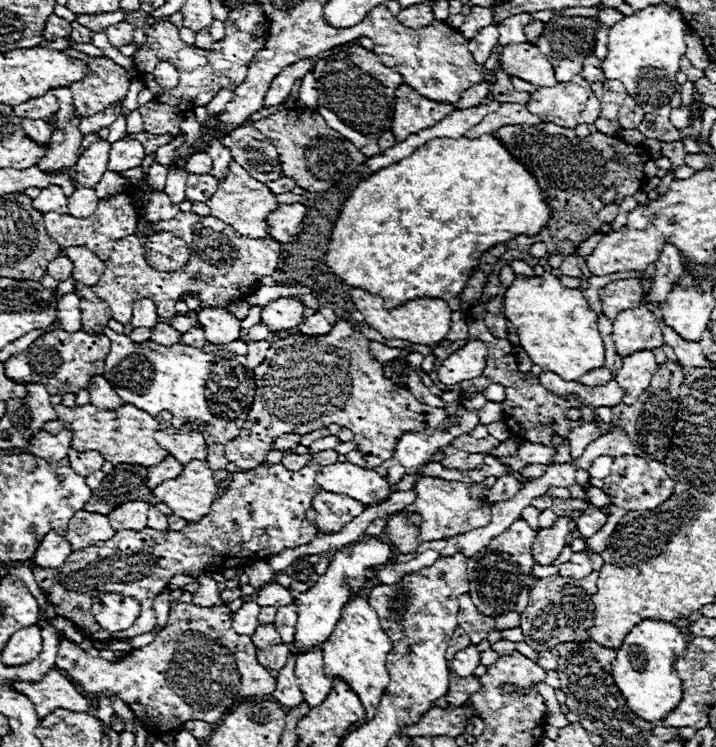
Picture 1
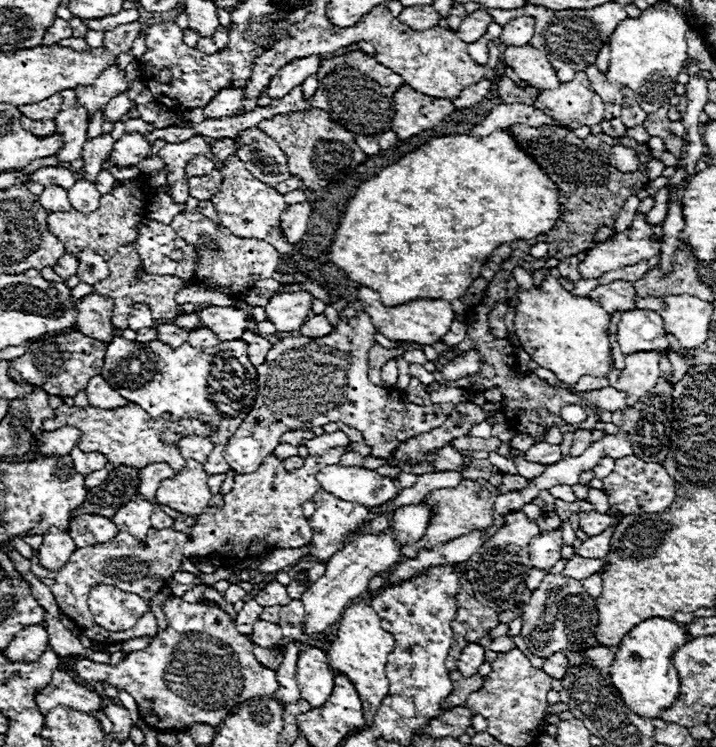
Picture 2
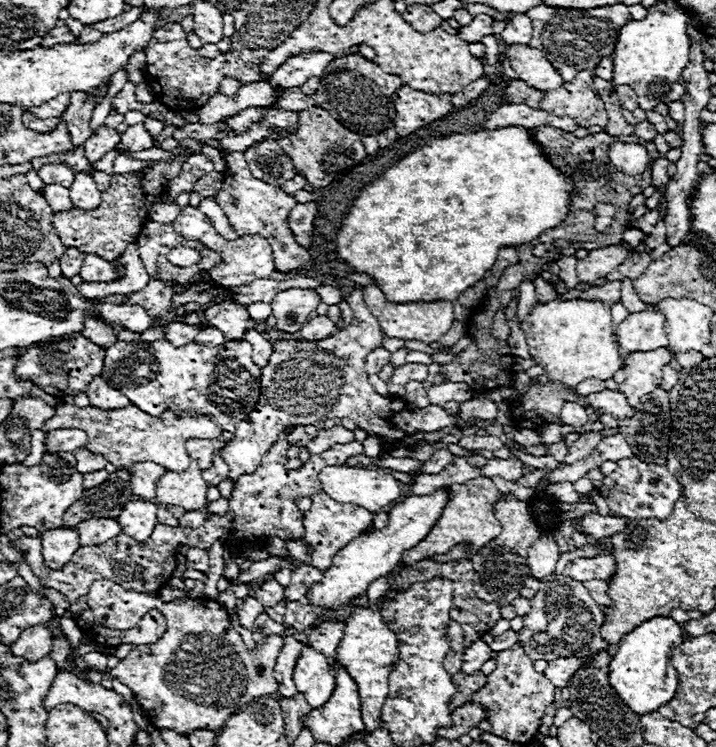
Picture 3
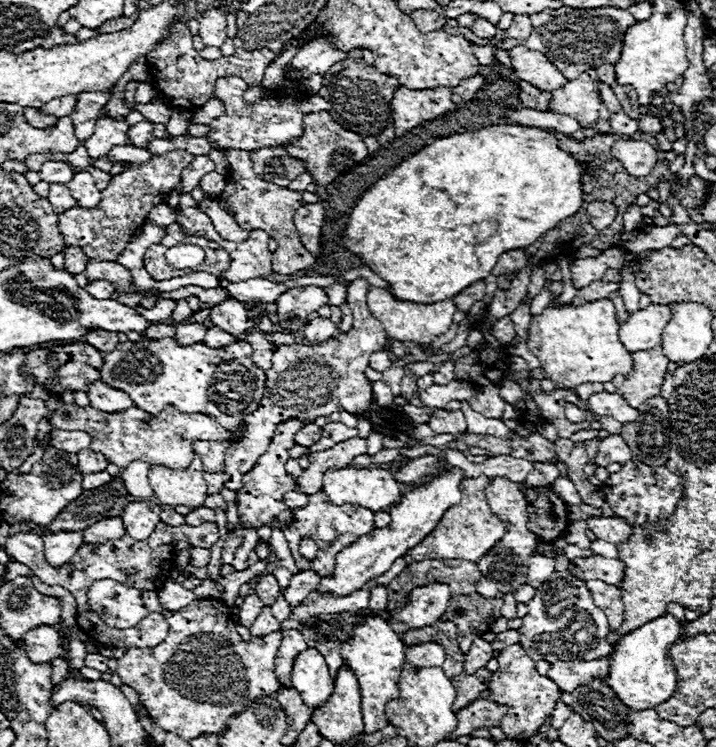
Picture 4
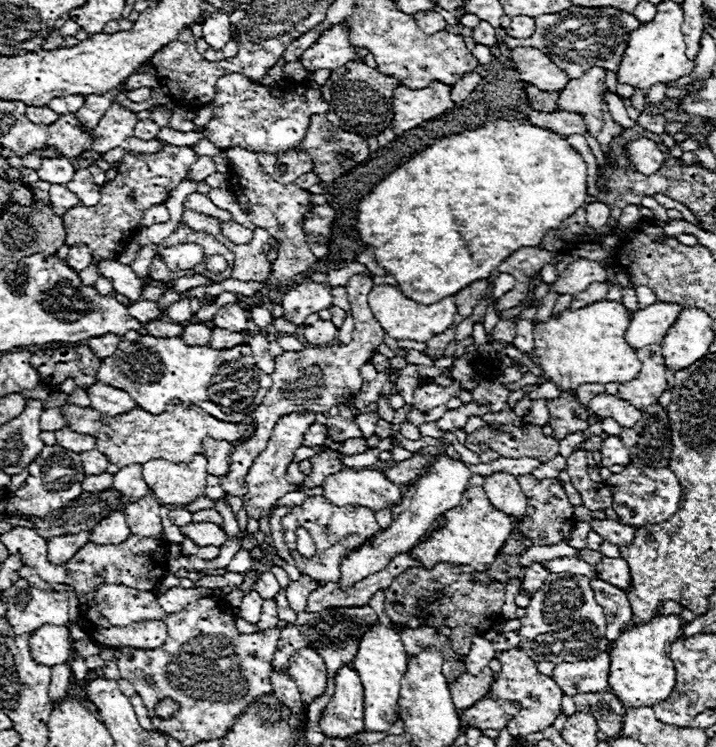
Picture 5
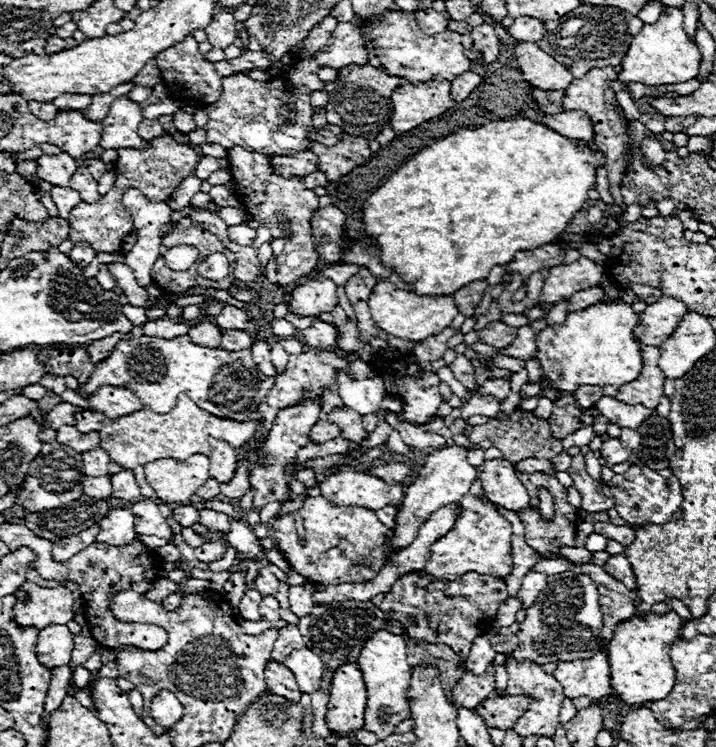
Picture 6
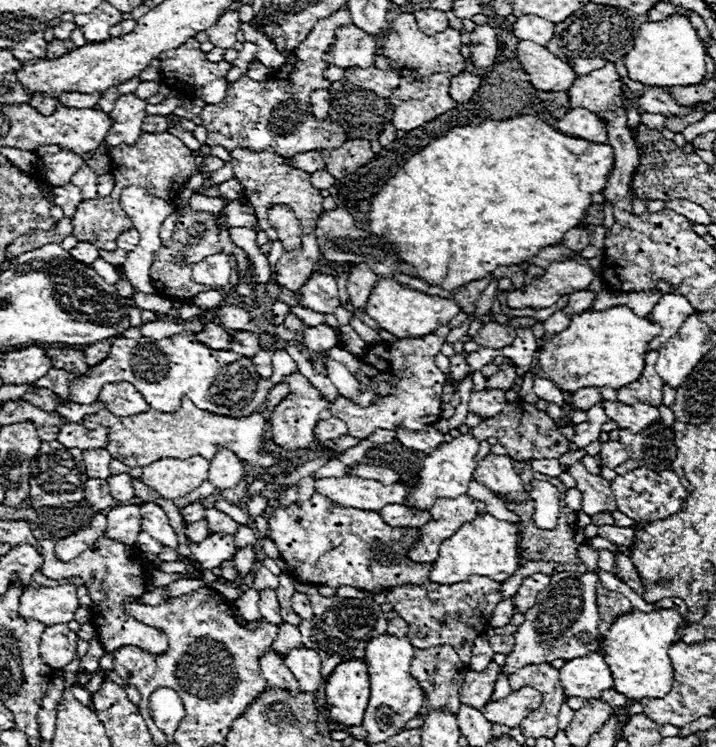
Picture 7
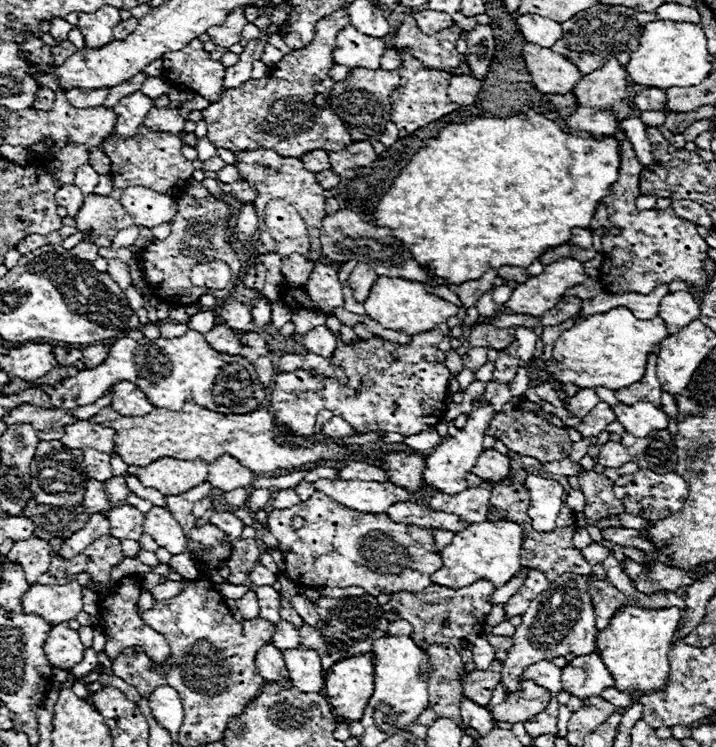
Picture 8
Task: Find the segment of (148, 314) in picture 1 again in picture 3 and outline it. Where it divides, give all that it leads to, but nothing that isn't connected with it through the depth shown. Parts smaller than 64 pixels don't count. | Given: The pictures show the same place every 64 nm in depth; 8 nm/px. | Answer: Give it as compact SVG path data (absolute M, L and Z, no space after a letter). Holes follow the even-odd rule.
M102 304L100 306L102 318L112 324L112 322L122 322L126 330L130 332L144 332L154 324L154 320L148 316L148 312L142 306L116 306L116 304Z

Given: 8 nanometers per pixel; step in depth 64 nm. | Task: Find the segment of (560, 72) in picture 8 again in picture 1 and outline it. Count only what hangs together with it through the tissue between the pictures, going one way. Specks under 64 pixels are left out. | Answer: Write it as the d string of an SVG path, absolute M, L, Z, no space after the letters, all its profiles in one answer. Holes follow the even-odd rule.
M508 44L502 48L498 60L500 68L512 78L520 78L536 86L558 84L552 64L534 44Z

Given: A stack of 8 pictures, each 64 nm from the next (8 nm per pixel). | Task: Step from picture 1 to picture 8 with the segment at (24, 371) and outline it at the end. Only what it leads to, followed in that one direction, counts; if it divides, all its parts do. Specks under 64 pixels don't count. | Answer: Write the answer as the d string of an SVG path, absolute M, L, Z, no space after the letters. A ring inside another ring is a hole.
M56 346L54 348L54 358L58 360L58 366L72 366L72 368L78 368L78 370L84 370L86 364L84 364L84 356L78 348L60 348Z

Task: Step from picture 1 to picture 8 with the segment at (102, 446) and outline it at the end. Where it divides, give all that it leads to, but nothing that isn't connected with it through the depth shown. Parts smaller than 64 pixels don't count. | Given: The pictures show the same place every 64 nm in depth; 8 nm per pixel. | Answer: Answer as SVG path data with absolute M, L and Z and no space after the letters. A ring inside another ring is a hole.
M186 400L184 408L180 412L168 412L168 410L158 410L154 408L146 416L120 416L116 414L110 406L102 408L96 416L88 418L90 424L104 424L116 430L114 434L114 454L118 454L128 466L144 466L150 464L152 460L158 458L178 458L178 460L206 460L208 464L214 462L220 454L232 454L240 464L250 468L252 472L262 472L268 474L278 468L298 468L308 462L318 462L318 460L340 460L348 452L336 444L314 444L314 446L282 446L276 444L276 422L270 410L266 408L256 408L248 414L218 414L206 408L200 408L194 400Z

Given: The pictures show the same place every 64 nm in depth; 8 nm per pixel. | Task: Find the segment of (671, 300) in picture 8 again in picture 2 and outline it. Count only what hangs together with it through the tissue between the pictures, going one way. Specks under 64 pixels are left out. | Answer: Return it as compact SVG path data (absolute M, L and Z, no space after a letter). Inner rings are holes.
M626 310L616 328L616 342L624 356L632 352L666 350L666 330L662 316L654 310Z

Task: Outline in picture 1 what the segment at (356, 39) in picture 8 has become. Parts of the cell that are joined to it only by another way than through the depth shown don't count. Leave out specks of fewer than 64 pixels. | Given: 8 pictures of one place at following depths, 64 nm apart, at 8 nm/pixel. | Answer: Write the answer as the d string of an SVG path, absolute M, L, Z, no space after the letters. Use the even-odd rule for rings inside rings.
M300 60L296 64L290 64L288 68L284 68L284 72L280 72L280 76L276 76L276 80L272 80L266 98L264 98L264 108L270 106L278 106L292 90L294 82L300 80L306 72L312 72L312 60Z

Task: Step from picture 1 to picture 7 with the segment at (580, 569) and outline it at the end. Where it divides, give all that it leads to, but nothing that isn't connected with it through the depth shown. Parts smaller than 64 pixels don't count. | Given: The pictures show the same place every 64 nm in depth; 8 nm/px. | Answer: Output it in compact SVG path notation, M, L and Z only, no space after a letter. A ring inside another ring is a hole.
M616 554L614 558L616 558L616 572L618 572L616 576L618 576L620 580L624 580L634 592L642 594L642 592L644 592L644 586L642 586L642 582L640 582L640 576L638 576L634 564L630 562L630 558L628 558L626 554Z

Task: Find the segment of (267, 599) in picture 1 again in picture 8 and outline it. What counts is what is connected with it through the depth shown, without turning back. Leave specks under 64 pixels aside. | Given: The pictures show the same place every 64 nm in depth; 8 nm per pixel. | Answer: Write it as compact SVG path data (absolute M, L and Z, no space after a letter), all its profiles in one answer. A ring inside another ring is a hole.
M258 562L258 564L254 566L254 570L250 572L250 576L248 576L248 582L250 582L252 588L256 588L256 586L274 586L276 576Z

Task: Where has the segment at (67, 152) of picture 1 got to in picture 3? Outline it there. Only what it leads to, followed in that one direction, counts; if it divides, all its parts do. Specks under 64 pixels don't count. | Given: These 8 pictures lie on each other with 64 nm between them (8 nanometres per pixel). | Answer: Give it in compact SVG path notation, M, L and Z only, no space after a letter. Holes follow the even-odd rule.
M84 92L70 94L70 104L68 104L64 116L60 116L60 120L66 122L74 148L82 146L92 136L92 130L90 130L92 110L94 110L94 102L86 100Z

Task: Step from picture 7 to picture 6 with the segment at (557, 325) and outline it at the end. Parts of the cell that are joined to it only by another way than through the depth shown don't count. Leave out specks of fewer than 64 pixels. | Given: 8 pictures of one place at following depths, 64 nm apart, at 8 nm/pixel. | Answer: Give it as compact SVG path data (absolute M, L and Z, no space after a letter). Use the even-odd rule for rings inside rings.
M568 300L556 302L548 314L548 324L562 324L566 318L566 308L568 308Z

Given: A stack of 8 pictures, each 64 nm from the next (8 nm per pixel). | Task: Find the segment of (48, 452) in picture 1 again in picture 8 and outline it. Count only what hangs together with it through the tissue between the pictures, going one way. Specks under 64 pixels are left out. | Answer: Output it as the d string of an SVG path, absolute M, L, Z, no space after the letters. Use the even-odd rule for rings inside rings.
M78 420L76 424L68 424L68 428L64 428L64 436L60 438L60 442L66 448L94 448L112 454L112 438L112 428L104 428L100 424L92 426L86 420Z

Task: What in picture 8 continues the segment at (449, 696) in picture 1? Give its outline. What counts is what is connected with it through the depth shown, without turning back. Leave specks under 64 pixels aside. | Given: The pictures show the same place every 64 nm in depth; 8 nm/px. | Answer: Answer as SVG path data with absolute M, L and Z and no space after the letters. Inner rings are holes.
M494 660L488 670L466 674L464 676L464 698L480 706L488 706L492 690L500 682L500 670L502 670L502 662Z

